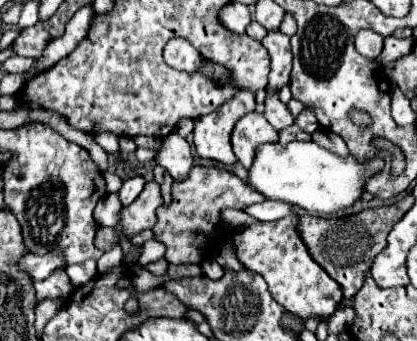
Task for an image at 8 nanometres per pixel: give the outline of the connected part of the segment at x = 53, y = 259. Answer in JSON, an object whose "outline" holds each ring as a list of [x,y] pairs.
{"outline":[[[49,252],[47,256],[37,256],[37,254],[27,254],[21,262],[19,268],[27,270],[33,280],[45,280],[51,272],[57,268],[63,268],[67,264],[65,256],[61,252]]]}

